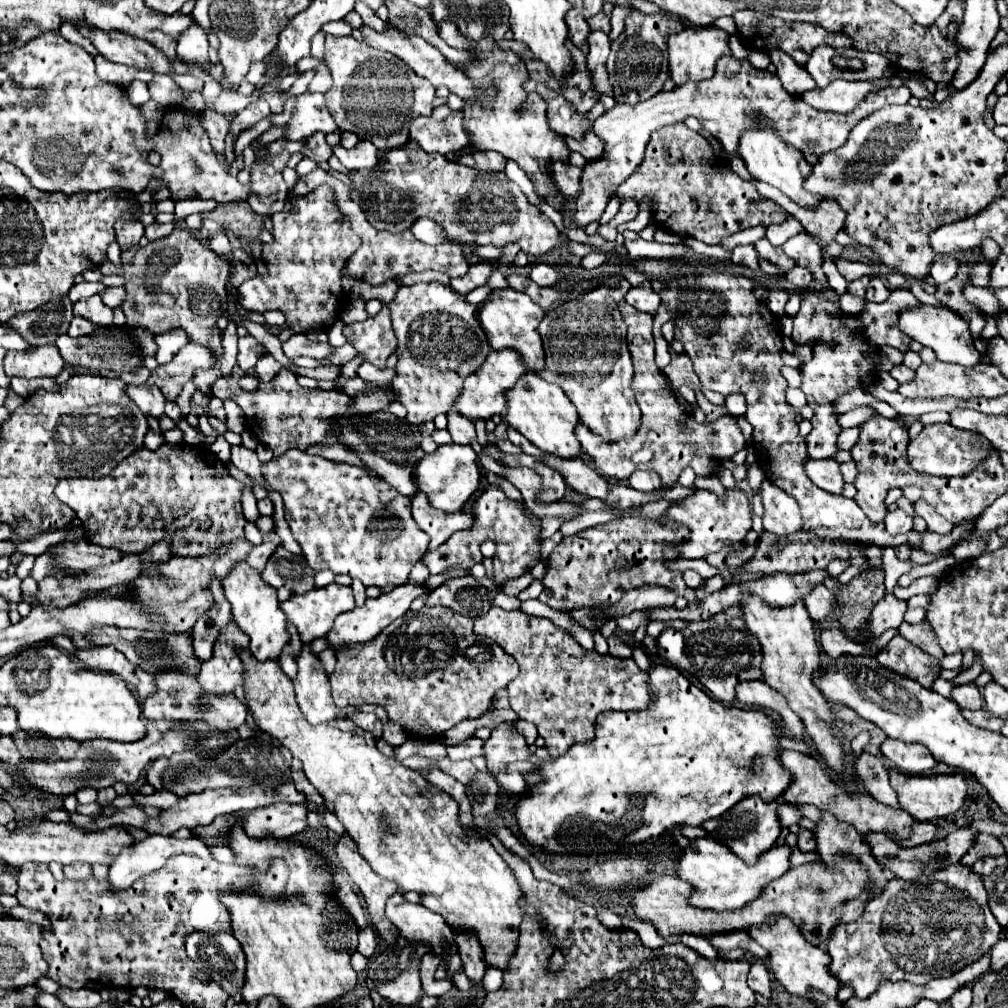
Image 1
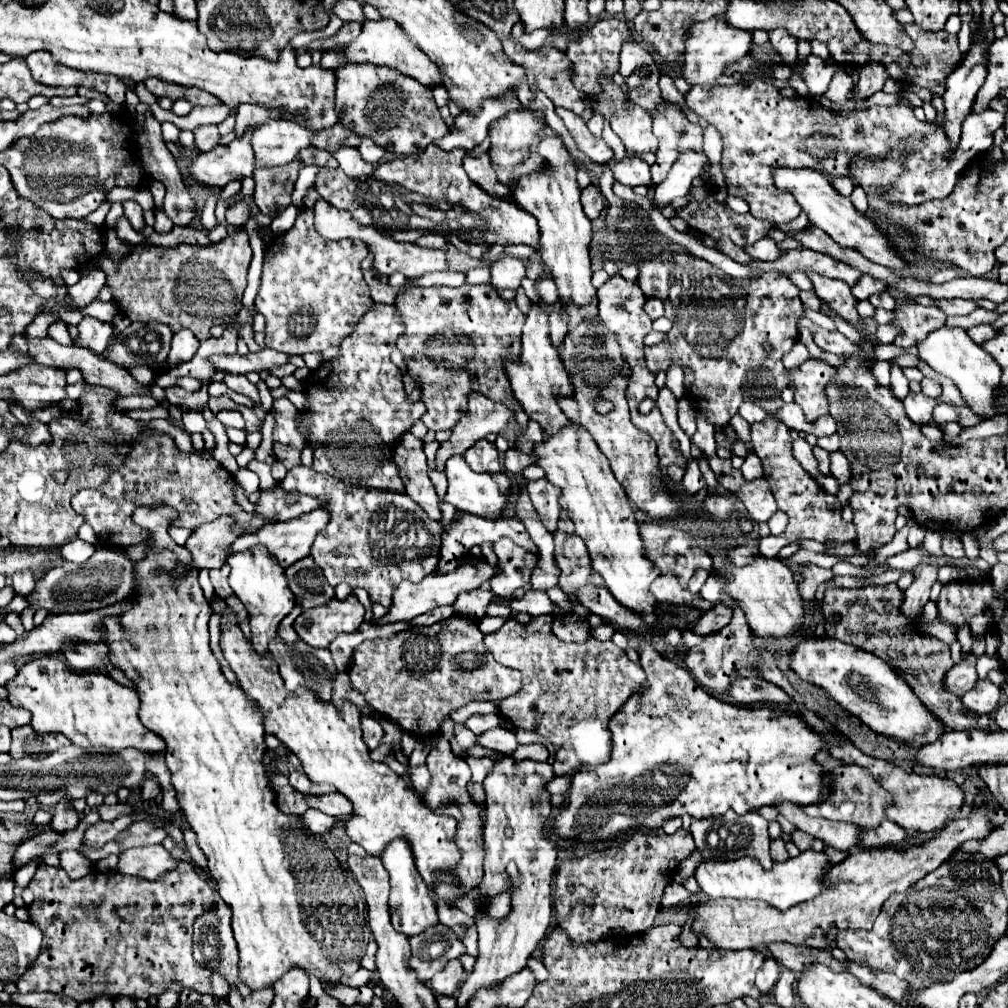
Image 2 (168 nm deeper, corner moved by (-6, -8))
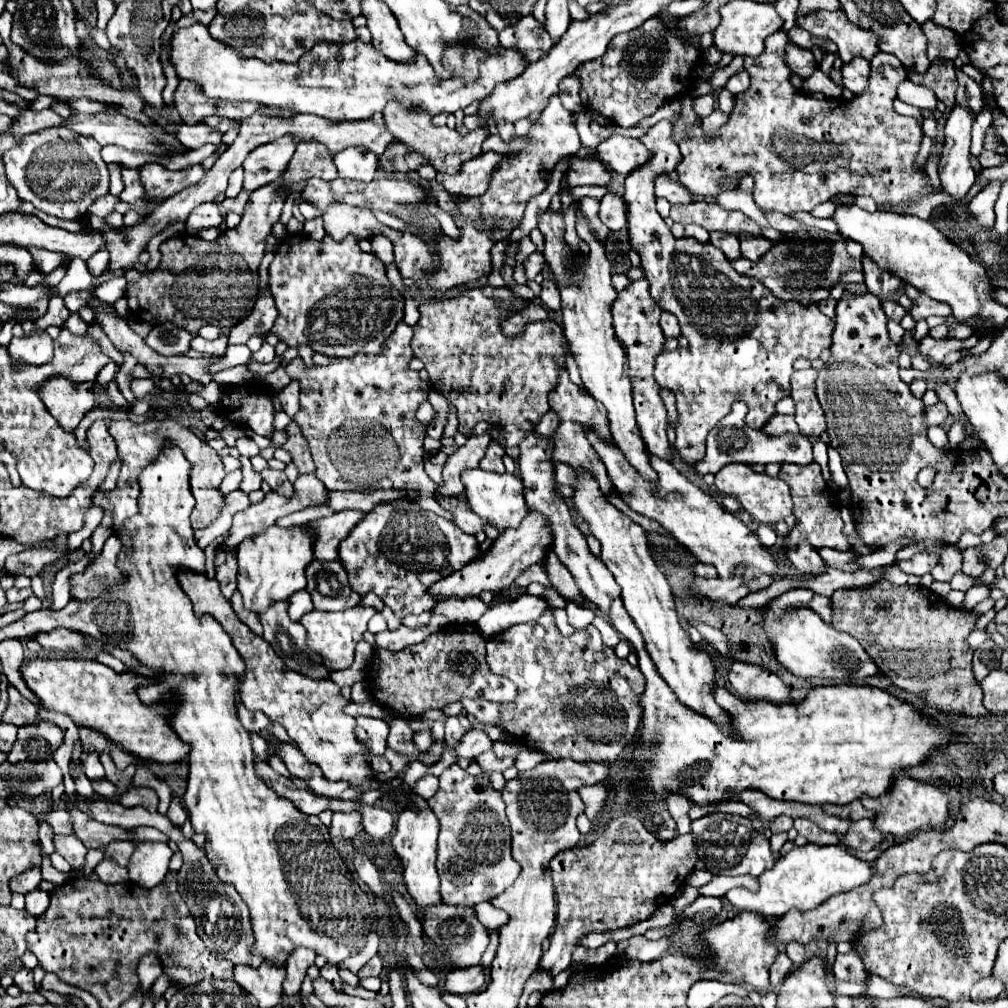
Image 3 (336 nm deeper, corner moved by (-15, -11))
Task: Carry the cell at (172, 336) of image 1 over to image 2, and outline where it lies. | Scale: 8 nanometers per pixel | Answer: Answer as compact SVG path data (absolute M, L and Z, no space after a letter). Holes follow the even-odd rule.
M180 330L172 338L172 350L168 356L168 364L182 364L194 358L198 350L198 338L190 330Z

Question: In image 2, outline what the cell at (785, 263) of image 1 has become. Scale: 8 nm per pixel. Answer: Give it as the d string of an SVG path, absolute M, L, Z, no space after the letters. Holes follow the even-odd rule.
M760 238L756 244L746 246L744 248L748 256L752 256L754 260L776 260L780 256L780 248L776 246L776 242L772 238Z

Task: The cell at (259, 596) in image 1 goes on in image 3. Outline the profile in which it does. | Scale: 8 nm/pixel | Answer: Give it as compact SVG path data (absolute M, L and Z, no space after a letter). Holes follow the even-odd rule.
M307 525L301 527L269 527L263 535L251 537L239 545L237 561L239 561L239 591L243 595L245 607L257 615L265 613L271 605L279 601L289 601L291 595L305 589L305 567L313 559L313 531Z

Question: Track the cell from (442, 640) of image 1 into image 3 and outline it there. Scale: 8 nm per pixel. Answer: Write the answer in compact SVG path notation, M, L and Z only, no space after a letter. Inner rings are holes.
M479 631L433 633L423 643L405 647L401 651L375 647L369 677L375 683L371 685L375 689L375 699L403 719L421 717L429 709L441 709L463 697L513 701L517 695L517 685L511 679L491 673L485 659L485 639Z

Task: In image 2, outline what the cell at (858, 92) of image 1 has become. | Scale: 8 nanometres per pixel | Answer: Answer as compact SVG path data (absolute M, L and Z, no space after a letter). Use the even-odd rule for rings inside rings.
M838 70L838 74L834 74L834 78L832 78L832 82L830 82L830 86L828 86L824 96L834 104L844 104L846 102L846 94L848 94L850 88L852 88L852 78L846 72Z

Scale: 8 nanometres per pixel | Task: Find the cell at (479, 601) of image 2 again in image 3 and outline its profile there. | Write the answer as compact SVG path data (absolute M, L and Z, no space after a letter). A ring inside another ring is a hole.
M571 601L567 603L565 609L567 609L567 615L569 615L569 623L571 623L573 627L579 627L579 629L591 625L595 618L595 612L593 609L583 607L583 605L575 605L575 603L571 603Z

